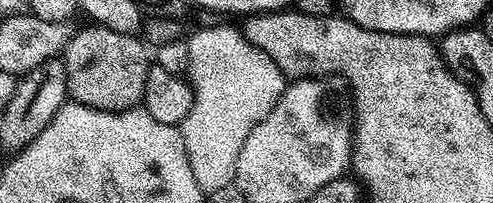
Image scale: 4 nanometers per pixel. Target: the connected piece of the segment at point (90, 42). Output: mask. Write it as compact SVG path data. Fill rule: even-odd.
M91 23L90 28L82 28L73 33L66 44L65 52L60 59L66 64L66 95L75 104L83 104L101 112L127 112L142 104L144 86L148 78L148 70L152 60L146 57L148 48L137 35L117 33L106 29L103 25Z

